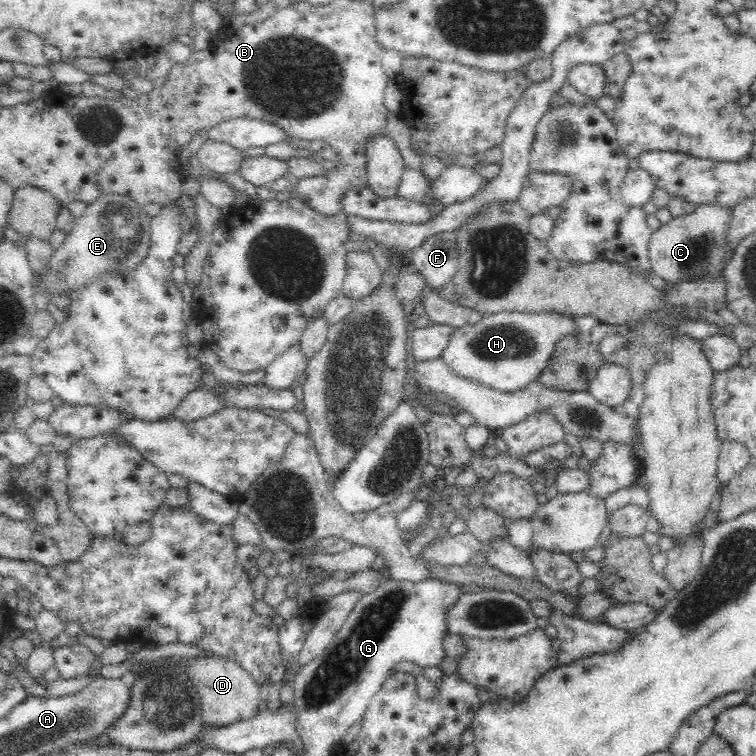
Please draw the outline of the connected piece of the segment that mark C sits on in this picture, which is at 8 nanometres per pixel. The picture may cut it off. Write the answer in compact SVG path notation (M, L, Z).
M702 204L697 205L692 214L682 214L662 223L658 230L653 231L647 244L649 266L654 274L673 283L686 277L704 278L708 271L717 273L724 268L730 258L725 254L725 232L731 212L715 204Z

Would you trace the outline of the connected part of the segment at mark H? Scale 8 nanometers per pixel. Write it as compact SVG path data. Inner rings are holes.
M498 312L490 316L483 315L478 323L472 327L455 329L452 340L448 342L441 357L454 374L489 386L498 392L508 393L536 382L558 340L571 335L576 329L574 317L558 312Z

